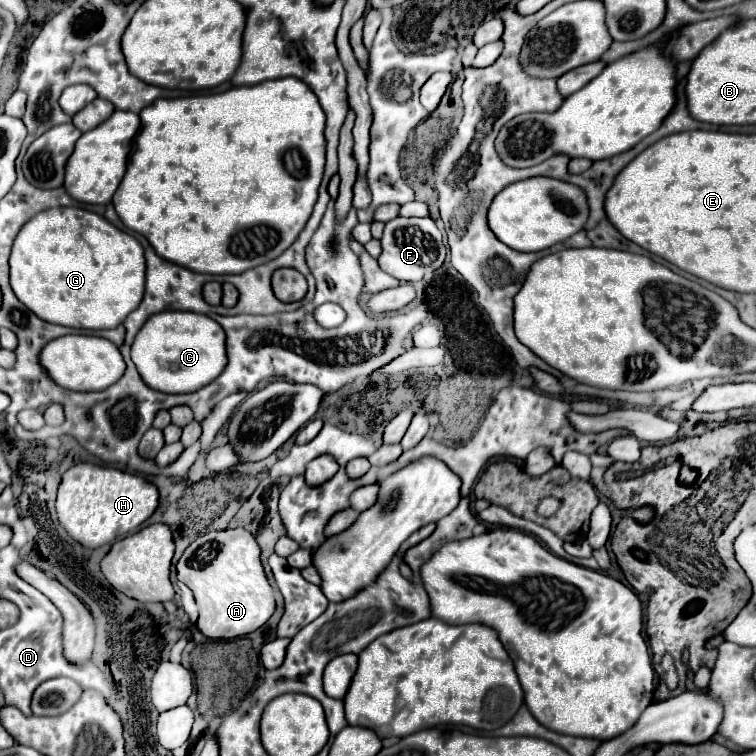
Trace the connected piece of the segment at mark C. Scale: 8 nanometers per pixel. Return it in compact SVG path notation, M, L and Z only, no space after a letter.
M160 312L156 316L150 316L140 332L136 334L132 348L130 348L130 358L136 364L136 370L140 372L140 378L144 384L148 384L152 390L160 390L166 394L188 394L204 388L210 384L226 366L226 334L218 322L204 314L196 312Z

